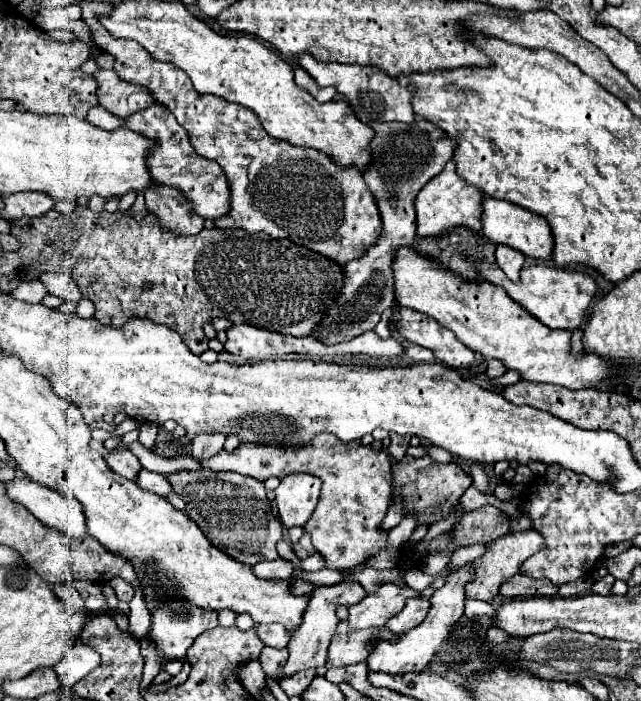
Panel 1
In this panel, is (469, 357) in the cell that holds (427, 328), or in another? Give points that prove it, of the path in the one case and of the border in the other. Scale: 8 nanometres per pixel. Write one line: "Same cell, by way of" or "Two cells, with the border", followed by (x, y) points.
Same cell, by way of (443, 342), (457, 349)

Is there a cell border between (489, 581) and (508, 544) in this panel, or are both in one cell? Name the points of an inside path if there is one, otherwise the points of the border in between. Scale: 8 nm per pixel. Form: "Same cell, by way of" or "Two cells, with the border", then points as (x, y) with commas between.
Same cell, by way of (499, 564)

